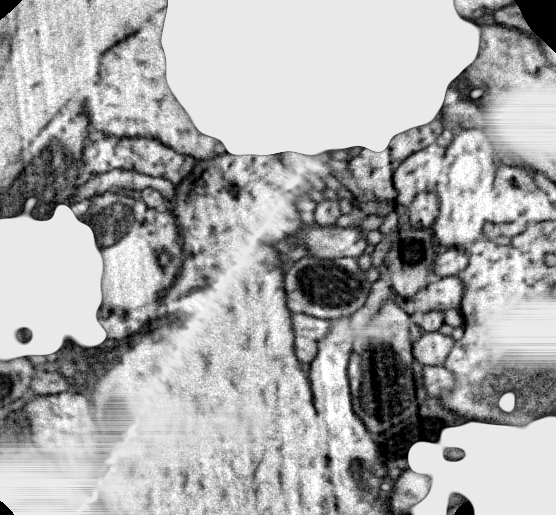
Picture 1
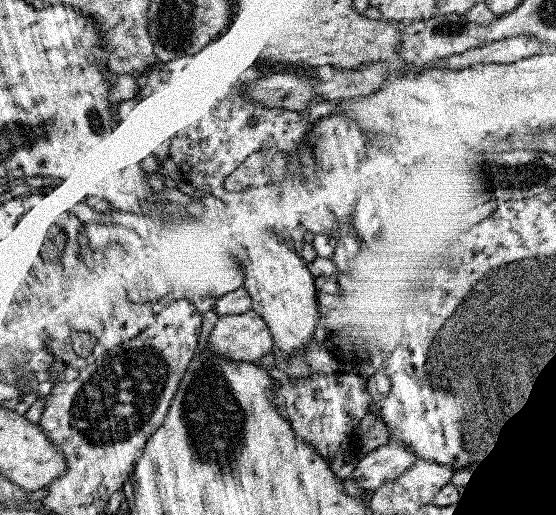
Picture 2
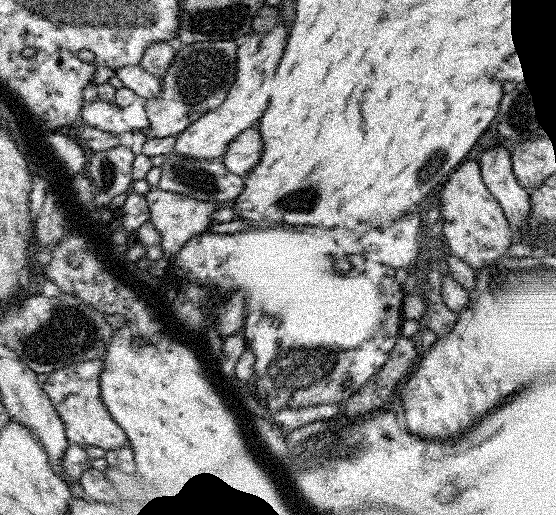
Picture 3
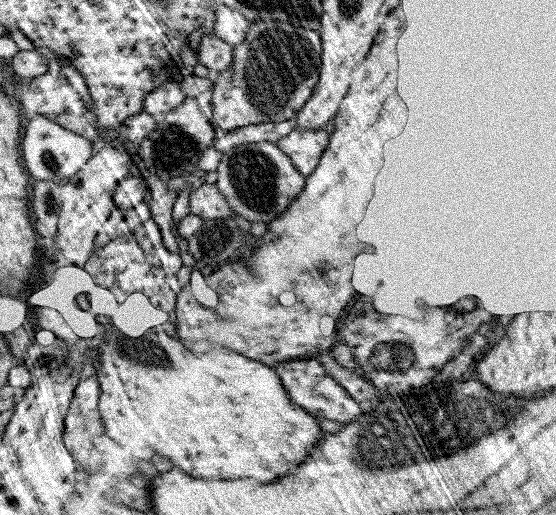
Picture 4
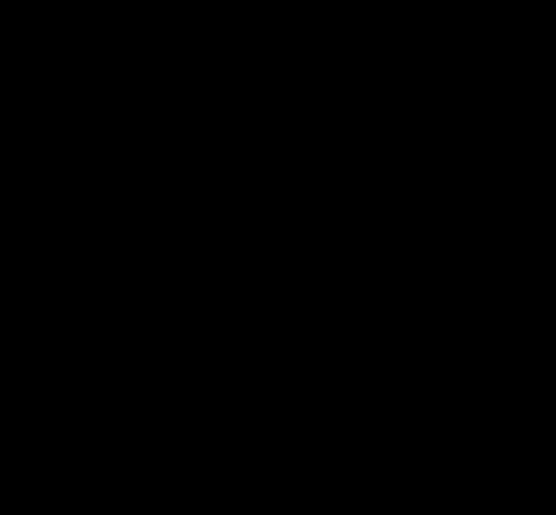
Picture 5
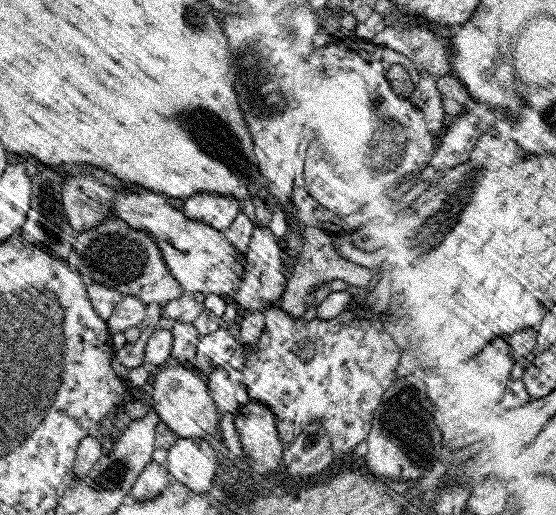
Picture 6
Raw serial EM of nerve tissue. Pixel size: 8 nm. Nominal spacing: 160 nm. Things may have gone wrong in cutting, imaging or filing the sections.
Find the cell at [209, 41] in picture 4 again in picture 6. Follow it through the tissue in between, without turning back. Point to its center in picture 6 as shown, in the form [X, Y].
[130, 310]

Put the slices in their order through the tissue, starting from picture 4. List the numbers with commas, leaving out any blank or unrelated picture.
4, 1, 3, 6, 2

